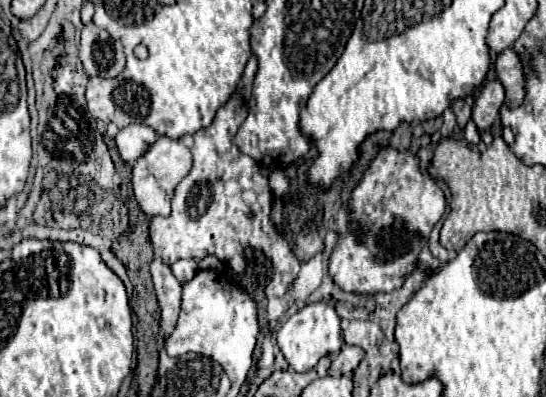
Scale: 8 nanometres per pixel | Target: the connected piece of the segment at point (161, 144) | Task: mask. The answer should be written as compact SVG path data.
M159 137L133 165L133 191L139 207L147 215L169 215L173 191L177 183L191 171L191 167L193 167L191 151L179 139Z

